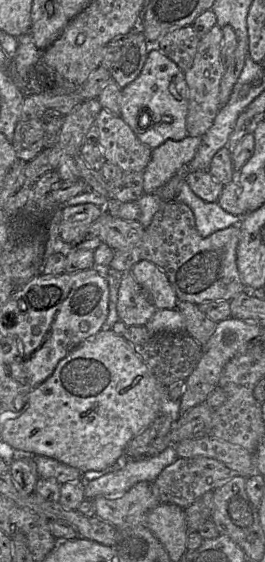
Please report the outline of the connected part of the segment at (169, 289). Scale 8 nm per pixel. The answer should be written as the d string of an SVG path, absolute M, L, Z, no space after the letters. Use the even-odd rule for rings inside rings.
M148 260L137 262L131 269L135 280L157 309L178 309L178 297L165 272Z

